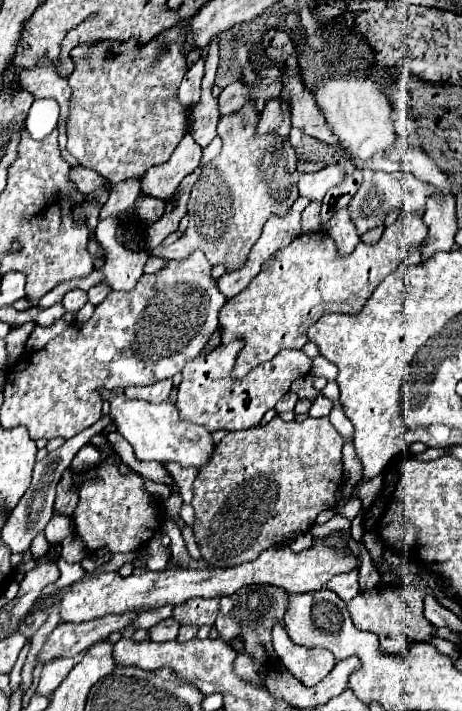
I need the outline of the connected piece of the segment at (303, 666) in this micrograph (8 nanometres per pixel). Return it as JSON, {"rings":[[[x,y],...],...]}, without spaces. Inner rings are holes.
{"rings":[[[274,625],[272,629],[272,643],[284,669],[290,671],[306,687],[314,687],[316,683],[320,683],[336,665],[330,651],[306,649],[302,645],[296,645],[280,625]]]}

